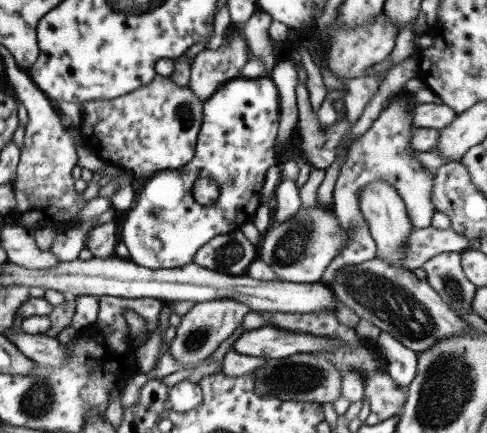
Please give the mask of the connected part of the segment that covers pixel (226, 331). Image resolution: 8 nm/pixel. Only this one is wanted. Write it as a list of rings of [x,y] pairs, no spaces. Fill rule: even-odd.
[[[222,298],[222,300],[210,300],[209,302],[196,303],[192,309],[182,317],[180,325],[177,327],[177,333],[169,346],[169,351],[174,358],[183,362],[190,371],[194,370],[194,365],[201,360],[208,358],[214,350],[228,340],[234,330],[242,325],[244,316],[251,311],[251,308],[242,301]]]

